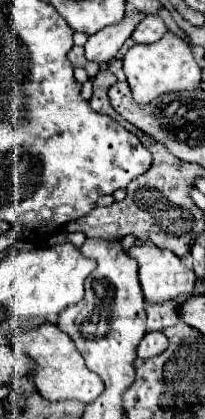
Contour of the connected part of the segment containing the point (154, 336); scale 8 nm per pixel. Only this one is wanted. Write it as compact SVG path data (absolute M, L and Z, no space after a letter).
M147 332L145 338L141 340L139 348L137 348L137 356L139 358L151 358L151 356L157 356L161 352L165 352L169 346L169 340L163 332Z

